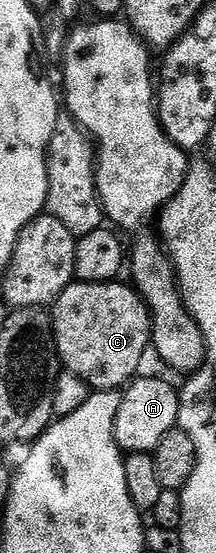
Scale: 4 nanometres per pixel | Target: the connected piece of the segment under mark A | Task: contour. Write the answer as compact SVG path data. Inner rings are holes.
M144 376L133 379L123 389L118 406L118 418L114 422L116 444L125 453L155 453L157 446L180 423L180 394L177 385L168 380L159 380L156 376Z

